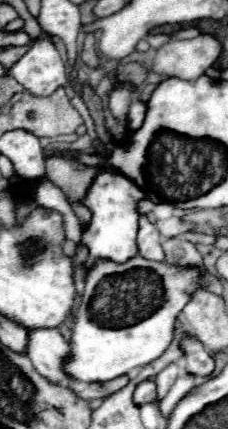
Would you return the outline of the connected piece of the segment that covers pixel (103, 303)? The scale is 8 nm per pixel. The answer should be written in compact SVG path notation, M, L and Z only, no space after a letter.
M134 256L124 264L112 260L96 260L86 272L86 288L74 314L70 356L64 362L64 372L76 382L108 382L156 360L174 338L176 316L186 306L192 294L192 286L198 286L196 268L184 270L166 262L146 260L142 256Z

